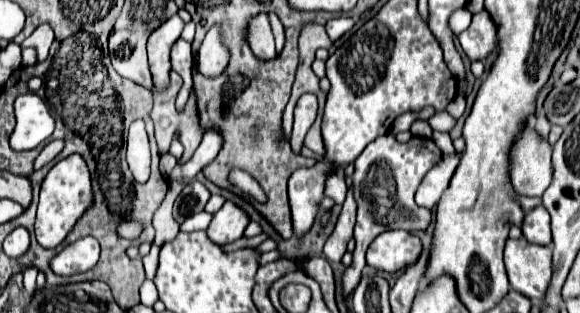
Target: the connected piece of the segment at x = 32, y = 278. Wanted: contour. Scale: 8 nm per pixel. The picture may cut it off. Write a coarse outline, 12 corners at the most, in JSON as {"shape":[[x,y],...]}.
{"shape":[[36,267],[24,269],[24,289],[34,295]]}

